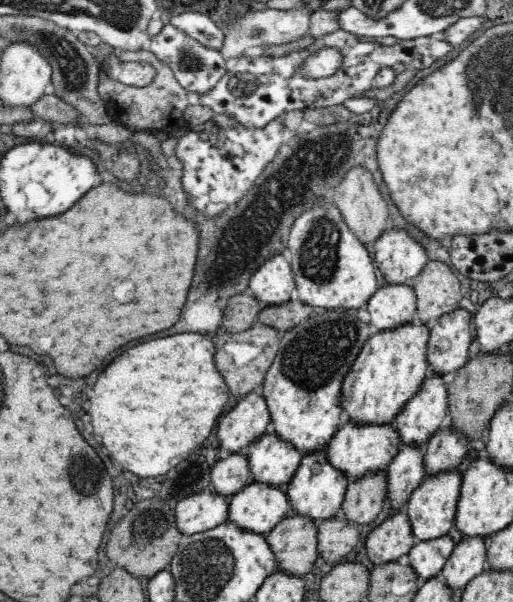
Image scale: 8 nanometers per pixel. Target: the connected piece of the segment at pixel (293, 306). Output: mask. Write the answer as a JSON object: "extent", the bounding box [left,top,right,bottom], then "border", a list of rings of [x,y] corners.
{"extent":[258,300,314,334],"border":[[[289,300],[282,304],[282,306],[262,307],[262,311],[258,313],[258,323],[274,327],[282,334],[306,322],[314,311],[314,308],[302,301]]]}

